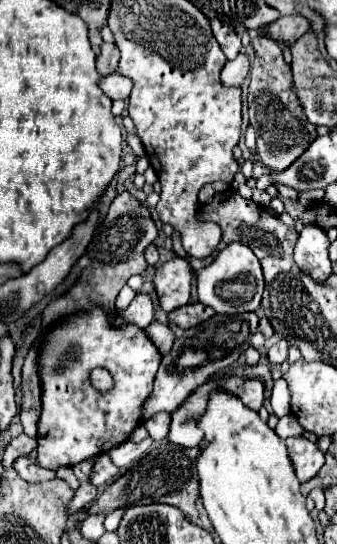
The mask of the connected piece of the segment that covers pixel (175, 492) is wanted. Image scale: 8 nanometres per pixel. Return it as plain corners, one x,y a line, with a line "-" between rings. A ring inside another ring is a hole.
169,441
157,443
151,447
145,459
141,459
135,467
125,471
117,481
105,487
97,501
87,509
89,513
109,513
117,507
131,507
131,505
149,505
149,503
167,503
181,509
193,521
197,521
199,513
195,507
195,499
199,499
199,481
195,459
199,455
199,447
185,449
173,445

